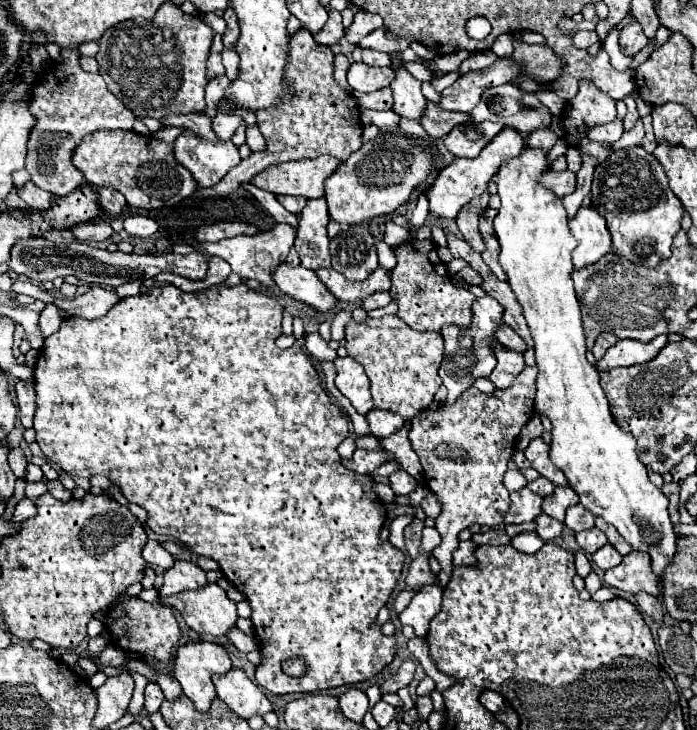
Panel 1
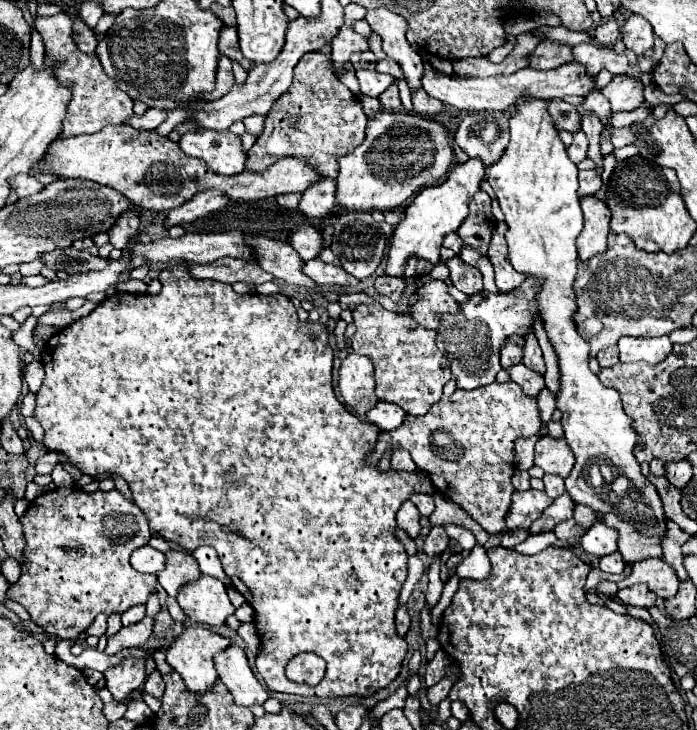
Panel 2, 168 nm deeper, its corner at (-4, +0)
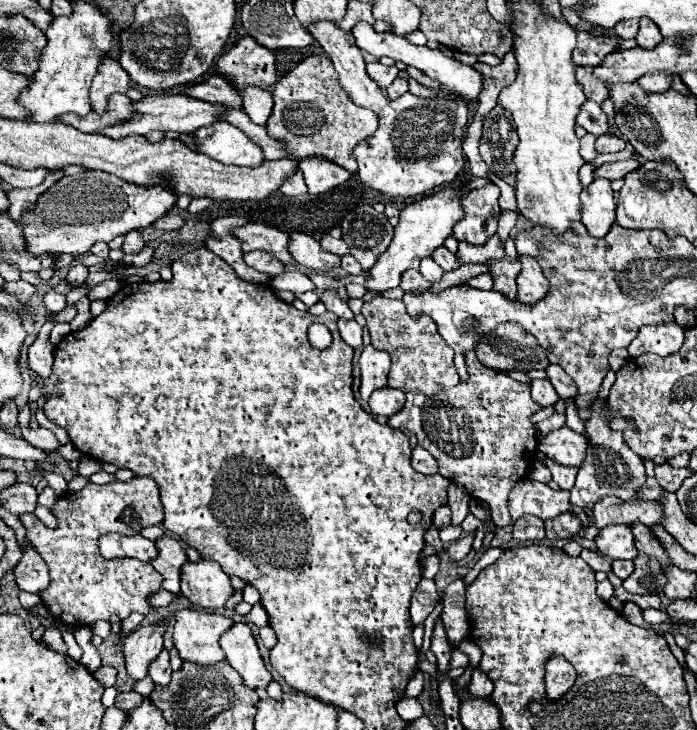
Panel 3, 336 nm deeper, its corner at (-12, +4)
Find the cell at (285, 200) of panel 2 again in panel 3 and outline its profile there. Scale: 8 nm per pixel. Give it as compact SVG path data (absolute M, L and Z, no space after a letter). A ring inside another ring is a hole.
M296 169L296 173L288 179L284 179L284 183L280 185L280 193L288 195L288 197L296 197L296 195L304 195L308 189L306 189L306 183L304 183L304 177L300 175L300 169Z

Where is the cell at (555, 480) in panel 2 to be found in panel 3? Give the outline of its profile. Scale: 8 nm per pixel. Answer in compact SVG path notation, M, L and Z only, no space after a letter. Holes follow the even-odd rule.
M538 453L538 457L540 457L540 461L550 469L552 479L554 479L562 489L572 489L572 487L574 487L578 467L566 467L566 465L552 463L552 459L548 459L544 453Z

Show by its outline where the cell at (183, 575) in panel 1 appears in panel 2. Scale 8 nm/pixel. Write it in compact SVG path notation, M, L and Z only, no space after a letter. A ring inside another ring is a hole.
M172 549L166 553L166 569L160 571L156 577L158 577L158 583L166 589L166 593L170 597L176 597L176 593L182 585L200 579L200 575L202 573L200 573L198 563L192 557L192 553Z

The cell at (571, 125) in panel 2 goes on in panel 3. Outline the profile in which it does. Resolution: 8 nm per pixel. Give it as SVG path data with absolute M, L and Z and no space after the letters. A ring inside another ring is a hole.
M586 101L586 103L582 105L576 123L582 125L588 133L592 133L592 135L596 135L596 137L600 137L600 135L604 135L604 133L610 131L610 121L608 121L606 113L604 113L604 111L600 109L600 105L594 103L594 101Z

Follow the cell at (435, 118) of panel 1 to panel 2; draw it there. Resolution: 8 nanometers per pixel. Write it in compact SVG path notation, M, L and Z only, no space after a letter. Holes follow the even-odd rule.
M424 89L412 93L412 103L414 103L414 111L418 115L424 115L424 117L436 119L438 115L444 113L444 105L438 99L432 99L432 97L424 95Z

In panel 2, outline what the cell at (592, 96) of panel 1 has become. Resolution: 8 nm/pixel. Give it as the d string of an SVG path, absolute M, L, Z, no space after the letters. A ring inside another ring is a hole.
M618 75L606 87L602 87L600 93L610 101L610 107L614 113L634 111L644 101L642 87L636 85L632 77L620 77Z

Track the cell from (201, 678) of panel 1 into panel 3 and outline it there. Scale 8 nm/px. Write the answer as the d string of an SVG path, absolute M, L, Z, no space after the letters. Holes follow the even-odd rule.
M180 609L174 617L174 645L184 661L214 665L224 659L224 651L218 641L234 623L230 617L200 609Z

